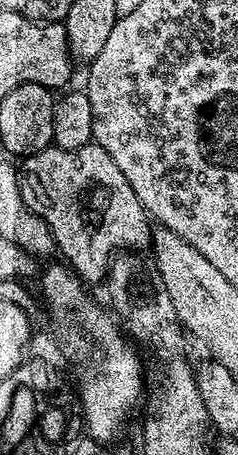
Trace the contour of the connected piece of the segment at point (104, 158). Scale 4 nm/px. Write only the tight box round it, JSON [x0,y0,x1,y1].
[20,142,152,281]

